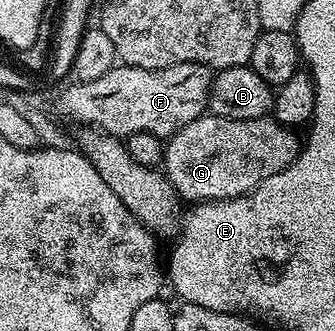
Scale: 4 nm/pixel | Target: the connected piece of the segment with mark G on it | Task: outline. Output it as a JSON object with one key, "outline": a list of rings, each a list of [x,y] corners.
{"outline":[[[204,115],[193,119],[193,123],[181,127],[181,131],[169,138],[163,151],[162,168],[184,202],[228,201],[257,188],[261,182],[269,179],[269,175],[277,175],[277,171],[293,163],[301,148],[300,134],[298,137],[295,133],[298,132],[294,128],[280,125],[270,116],[261,119],[225,119]]]}

